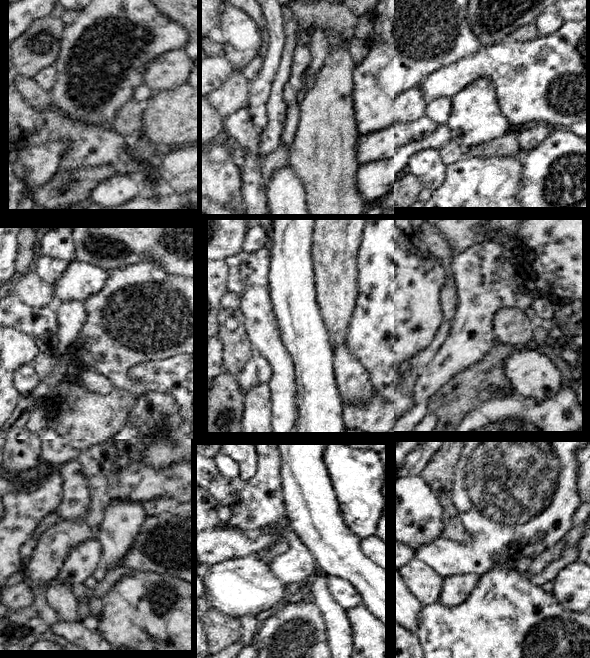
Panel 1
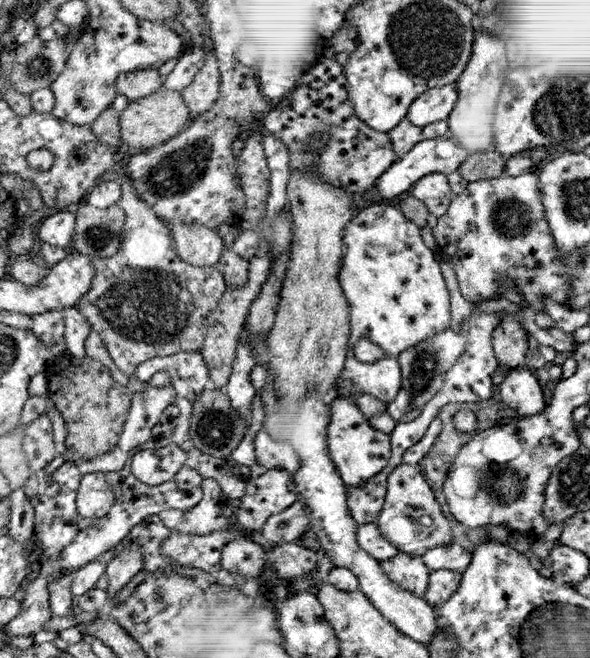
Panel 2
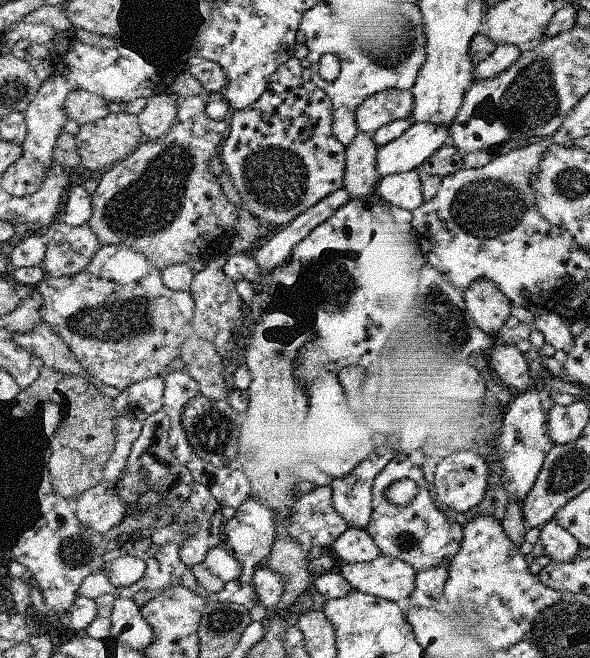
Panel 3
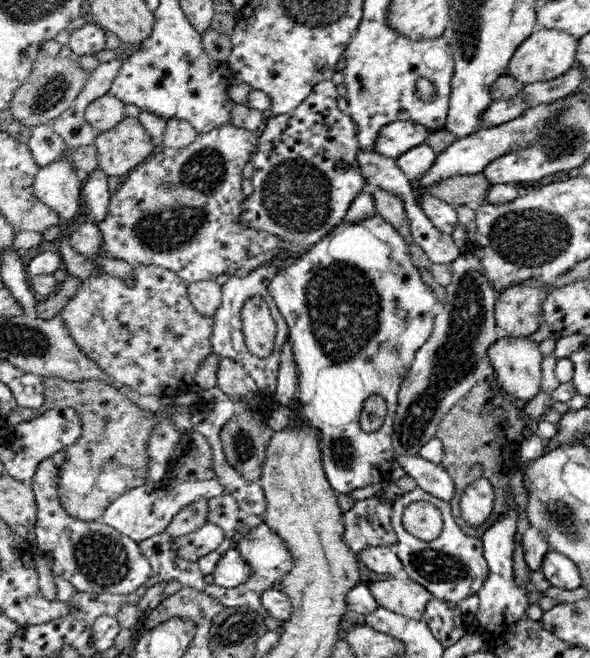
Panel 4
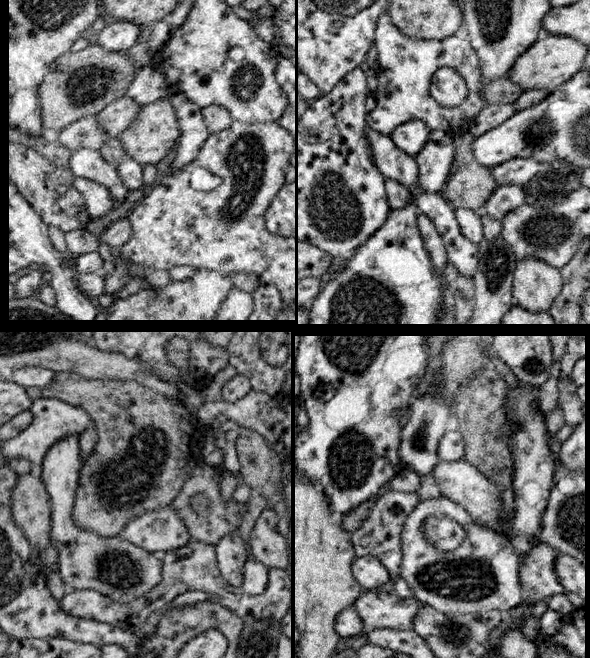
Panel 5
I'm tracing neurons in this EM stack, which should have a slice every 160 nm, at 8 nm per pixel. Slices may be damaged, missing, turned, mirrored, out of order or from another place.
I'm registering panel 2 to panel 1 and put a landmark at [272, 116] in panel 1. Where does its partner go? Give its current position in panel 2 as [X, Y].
[262, 112]

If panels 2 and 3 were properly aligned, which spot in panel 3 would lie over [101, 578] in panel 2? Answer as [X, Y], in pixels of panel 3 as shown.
[105, 601]

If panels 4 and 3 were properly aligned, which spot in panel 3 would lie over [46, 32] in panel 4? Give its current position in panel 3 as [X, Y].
[5, 27]

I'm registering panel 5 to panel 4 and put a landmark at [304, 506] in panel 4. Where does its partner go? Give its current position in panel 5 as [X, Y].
[310, 519]

